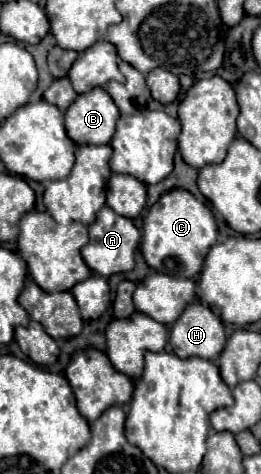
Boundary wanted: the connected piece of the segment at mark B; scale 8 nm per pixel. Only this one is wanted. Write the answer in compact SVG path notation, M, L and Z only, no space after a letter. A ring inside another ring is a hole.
M96 87L76 97L64 113L64 127L76 145L106 145L112 139L116 121L120 117L112 97Z

